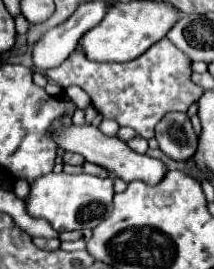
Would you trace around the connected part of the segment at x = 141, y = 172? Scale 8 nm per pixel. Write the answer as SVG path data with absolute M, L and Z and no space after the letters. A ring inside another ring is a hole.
M57 118L57 122L53 122L53 126L49 130L49 136L57 144L57 148L61 148L65 152L77 152L77 154L81 154L85 160L107 168L111 174L117 174L125 182L131 182L133 178L141 178L143 182L159 182L161 174L165 174L165 170L167 170L161 160L145 156L145 154L135 154L133 150L129 150L129 146L123 140L119 140L115 136L113 138L105 136L93 124L83 124L83 126L77 126L73 122L71 124L63 124L63 120Z

